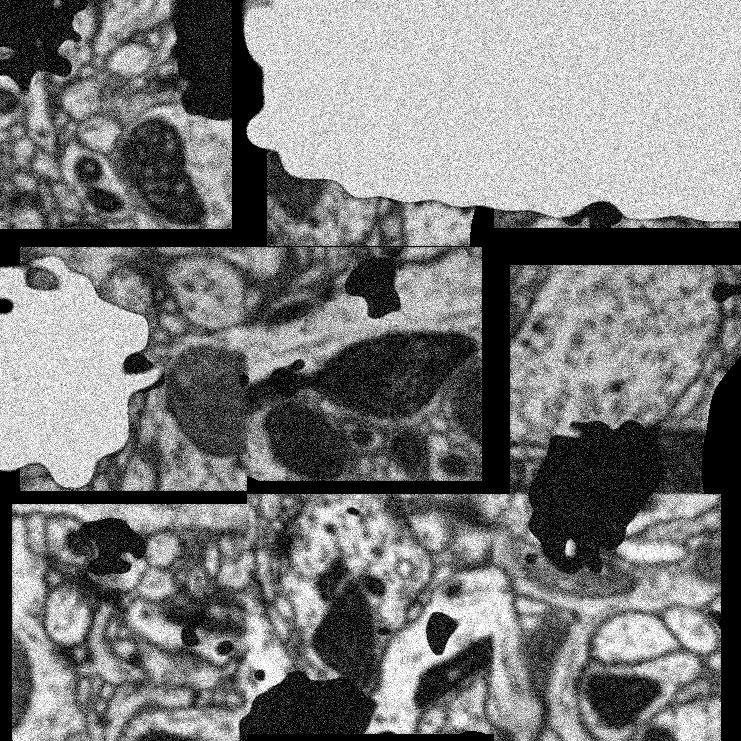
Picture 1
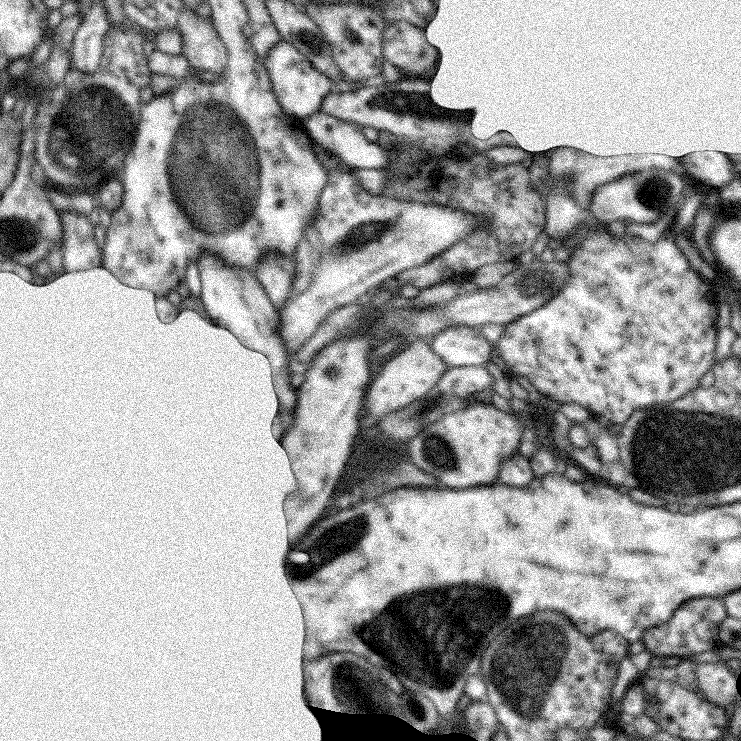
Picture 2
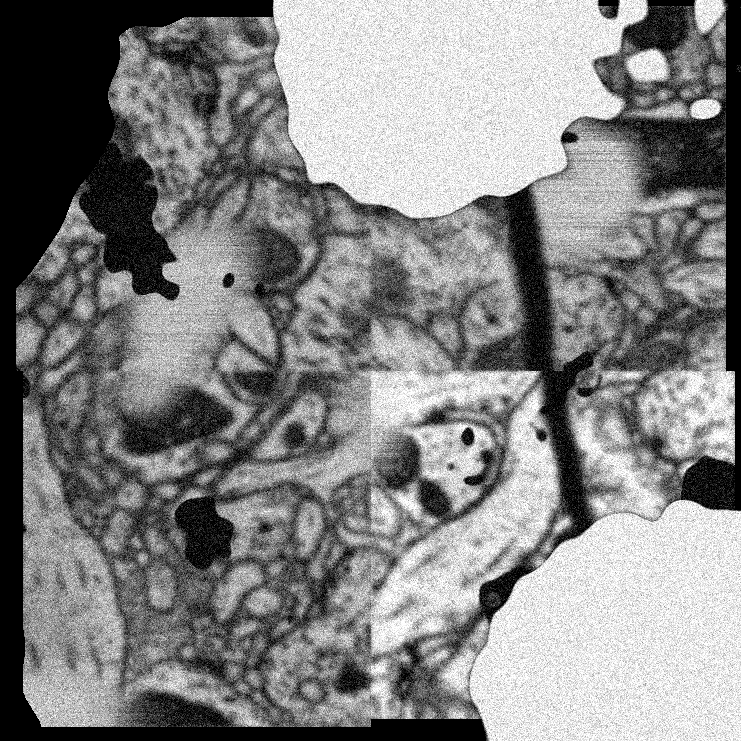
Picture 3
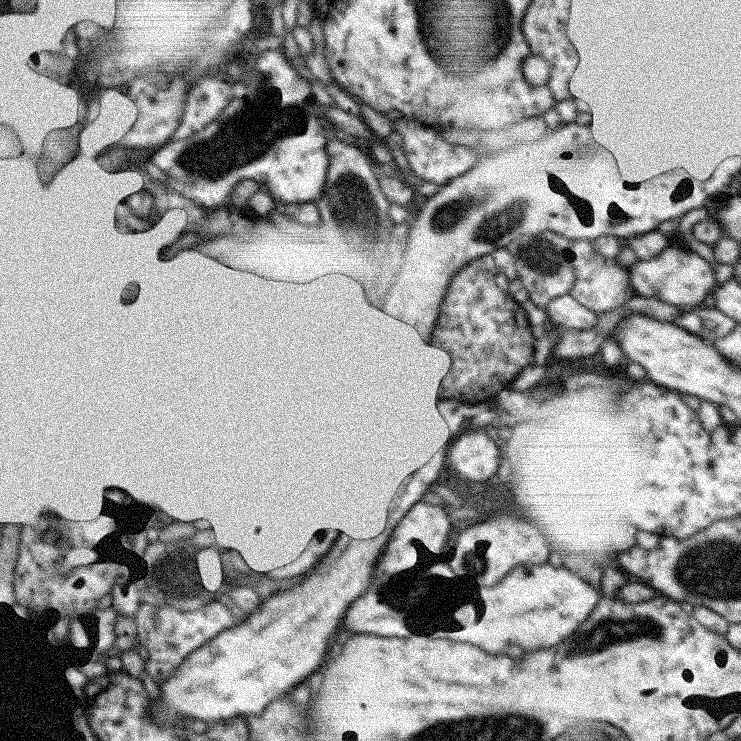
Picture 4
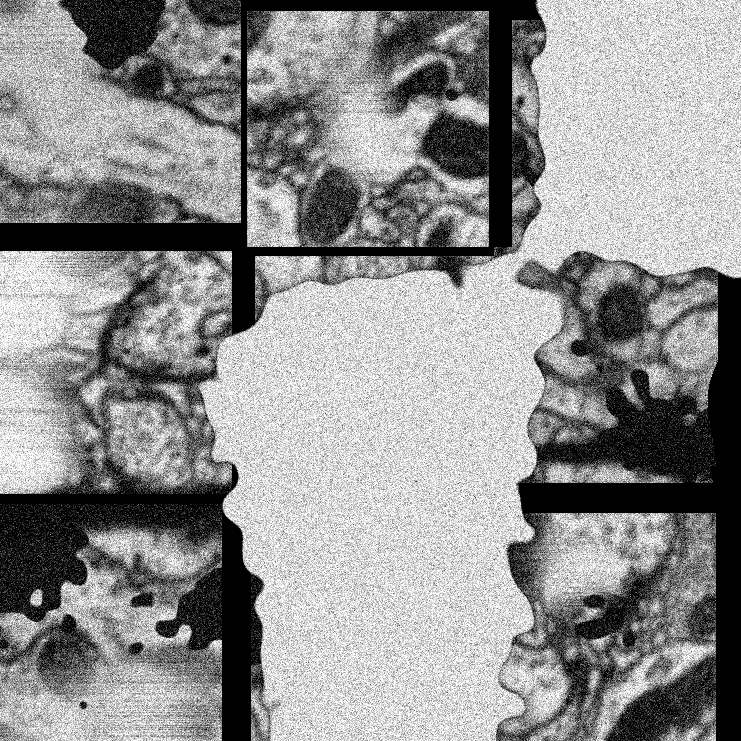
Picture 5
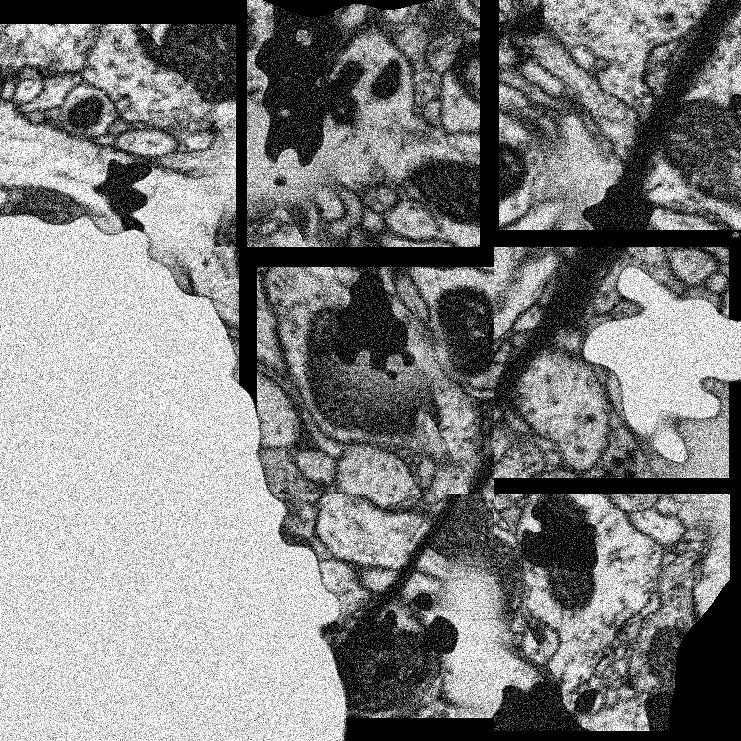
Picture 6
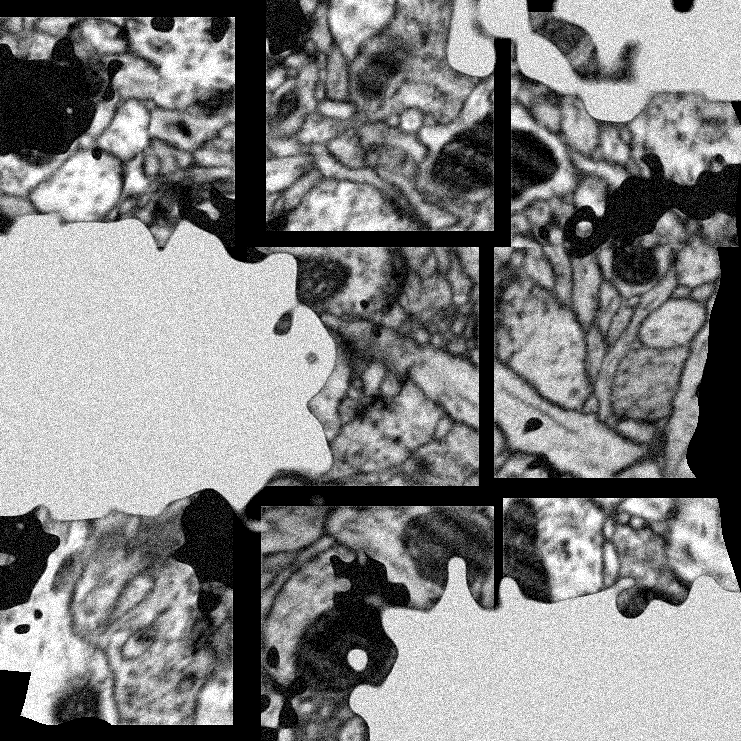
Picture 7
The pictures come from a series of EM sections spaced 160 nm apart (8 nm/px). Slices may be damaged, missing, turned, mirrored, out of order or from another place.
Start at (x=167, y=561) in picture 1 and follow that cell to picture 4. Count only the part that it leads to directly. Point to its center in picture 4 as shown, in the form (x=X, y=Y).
(x=436, y=162)

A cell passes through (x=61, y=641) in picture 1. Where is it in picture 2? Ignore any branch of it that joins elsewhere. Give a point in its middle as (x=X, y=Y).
(x=301, y=89)

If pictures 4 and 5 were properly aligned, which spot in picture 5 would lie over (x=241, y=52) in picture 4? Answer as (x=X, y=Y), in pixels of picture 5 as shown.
(x=462, y=51)

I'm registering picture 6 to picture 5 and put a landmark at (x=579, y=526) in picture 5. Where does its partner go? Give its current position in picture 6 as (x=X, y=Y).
(x=550, y=573)

